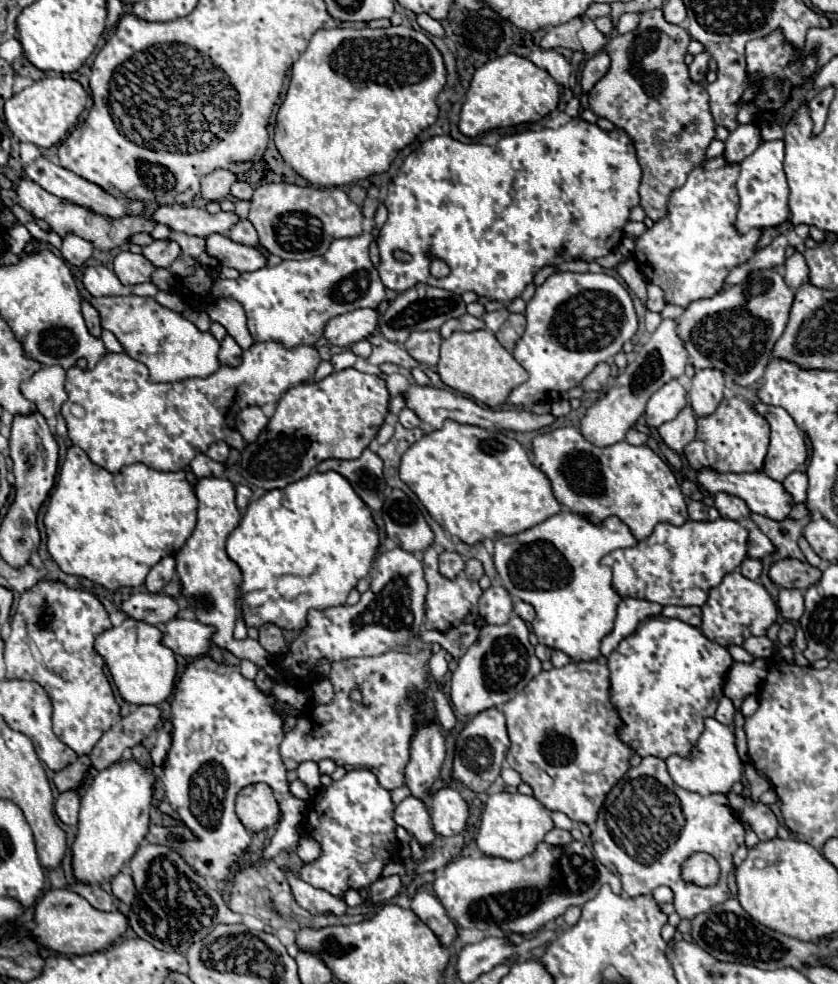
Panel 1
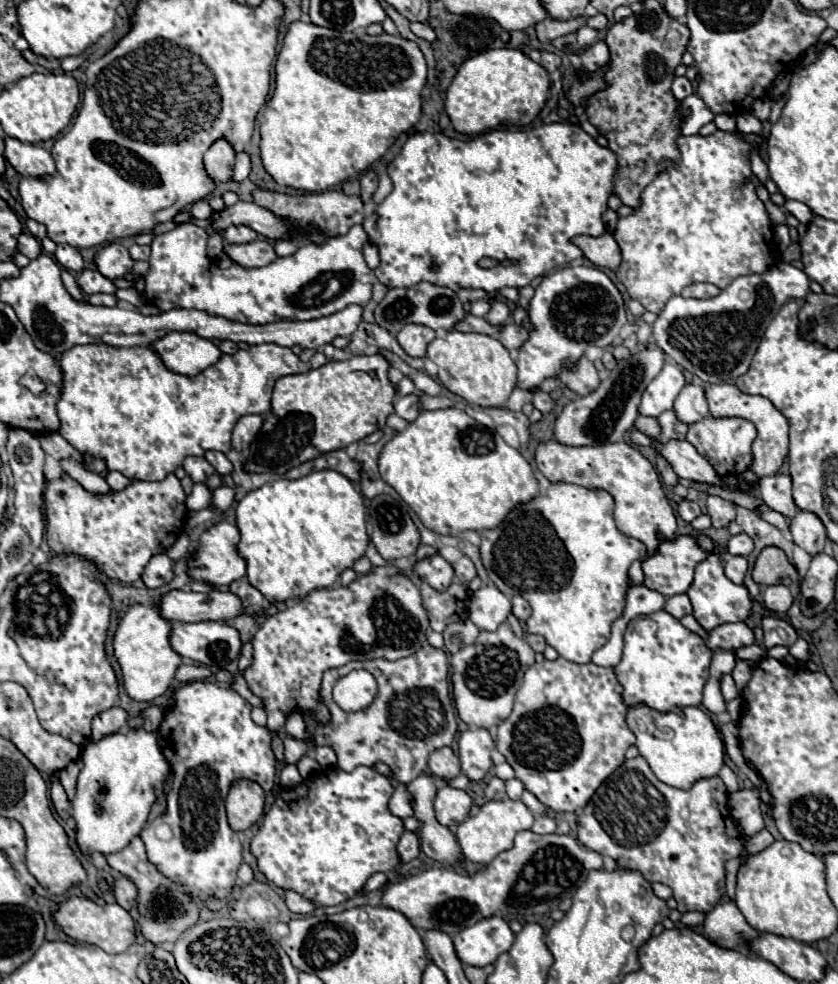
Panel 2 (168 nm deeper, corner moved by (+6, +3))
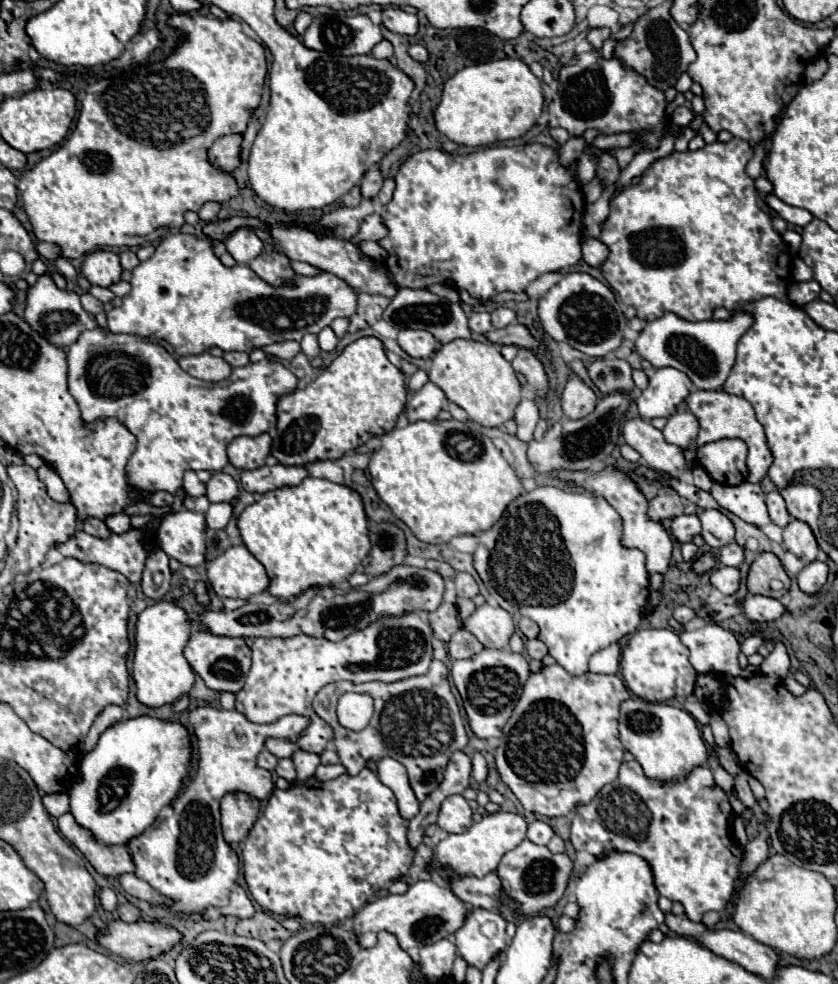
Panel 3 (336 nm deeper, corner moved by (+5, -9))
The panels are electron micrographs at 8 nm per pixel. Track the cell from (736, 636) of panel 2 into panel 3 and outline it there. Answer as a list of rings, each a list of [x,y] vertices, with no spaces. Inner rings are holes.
[[[712,623],[694,631],[682,631],[680,641],[688,647],[690,663],[698,673],[748,675],[748,669],[738,665],[740,645],[736,637],[720,625]]]

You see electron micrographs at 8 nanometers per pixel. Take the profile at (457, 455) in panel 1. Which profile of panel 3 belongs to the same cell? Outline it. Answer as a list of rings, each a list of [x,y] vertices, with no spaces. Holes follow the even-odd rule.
[[[456,419],[414,421],[402,429],[396,427],[380,435],[380,441],[380,449],[372,453],[368,463],[370,481],[392,513],[424,543],[448,543],[456,535],[476,535],[486,531],[502,517],[508,503],[524,493],[518,475],[494,447],[492,439],[486,435],[474,437],[470,427]]]

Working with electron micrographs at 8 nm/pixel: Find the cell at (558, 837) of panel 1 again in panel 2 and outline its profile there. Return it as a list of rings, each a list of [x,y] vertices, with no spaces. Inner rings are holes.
[[[537,817],[535,819],[535,825],[533,825],[533,833],[539,833],[539,835],[547,835],[547,833],[555,833],[555,819],[553,817]]]

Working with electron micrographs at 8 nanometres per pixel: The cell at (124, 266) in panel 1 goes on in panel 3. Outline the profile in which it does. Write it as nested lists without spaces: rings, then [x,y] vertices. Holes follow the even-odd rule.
[[[94,251],[84,257],[80,273],[92,285],[110,287],[112,283],[120,281],[122,267],[120,267],[120,259],[114,251]]]

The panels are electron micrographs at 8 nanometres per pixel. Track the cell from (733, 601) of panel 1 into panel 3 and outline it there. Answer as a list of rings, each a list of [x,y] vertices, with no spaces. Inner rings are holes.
[[[700,555],[700,557],[692,563],[692,567],[694,567],[694,571],[698,571],[698,573],[706,573],[706,571],[710,571],[710,569],[714,567],[714,557],[712,557],[712,555]]]

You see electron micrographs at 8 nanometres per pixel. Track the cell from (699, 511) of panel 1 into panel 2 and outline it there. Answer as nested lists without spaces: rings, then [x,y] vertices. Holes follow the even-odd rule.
[[[683,499],[683,501],[679,503],[679,507],[677,507],[677,513],[679,513],[681,519],[685,519],[685,521],[691,523],[695,517],[701,515],[701,509],[699,509],[697,501],[687,501],[687,499]]]

